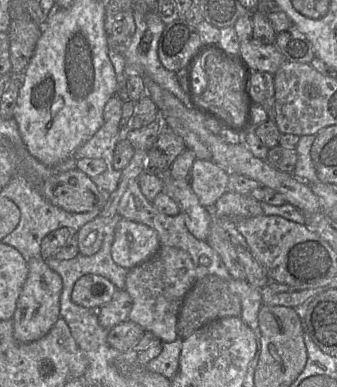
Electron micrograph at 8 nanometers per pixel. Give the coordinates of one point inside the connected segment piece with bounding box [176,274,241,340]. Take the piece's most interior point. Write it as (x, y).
(210, 298)

